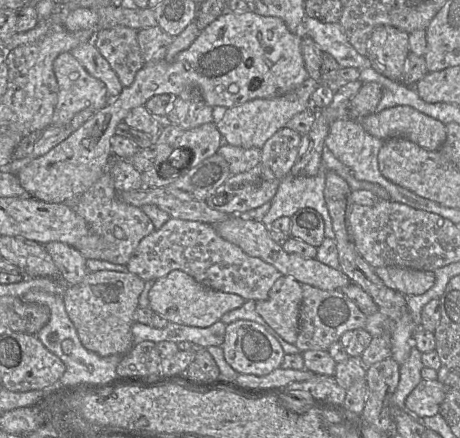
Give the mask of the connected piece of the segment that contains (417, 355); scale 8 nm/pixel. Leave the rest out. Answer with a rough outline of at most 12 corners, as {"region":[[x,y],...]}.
{"region":[[413,346],[400,365],[391,407],[405,409],[406,398],[423,379],[422,353]]}

